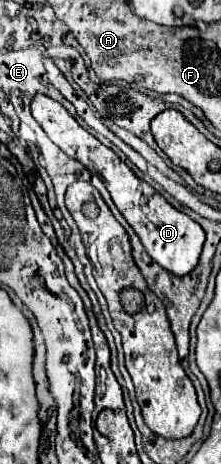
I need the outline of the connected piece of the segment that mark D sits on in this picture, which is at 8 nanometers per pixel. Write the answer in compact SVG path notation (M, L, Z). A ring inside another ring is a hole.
M37 94L31 102L31 114L39 122L39 126L45 130L45 134L67 156L79 160L91 174L101 176L115 206L125 216L129 226L137 232L147 254L161 268L173 272L175 276L185 276L187 272L191 272L197 266L199 256L201 256L201 248L205 242L205 232L193 218L175 210L155 188L151 188L147 182L137 178L131 172L131 168L125 162L121 162L119 156L111 148L103 146L93 134L89 134L85 128L81 128L77 124L77 120L59 102L47 98L45 94Z

